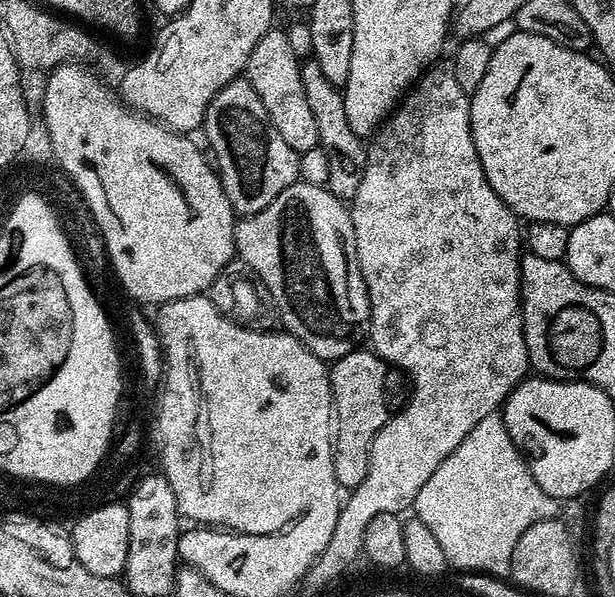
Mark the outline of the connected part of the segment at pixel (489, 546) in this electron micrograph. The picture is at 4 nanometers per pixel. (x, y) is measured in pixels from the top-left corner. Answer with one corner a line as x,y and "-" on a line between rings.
494,415
479,419
467,439
423,483
423,491
413,500
412,508
417,518
427,523
427,528
435,534
454,570
470,569
473,575
488,574
502,579
510,576
515,543
527,531
525,505
519,497
519,491
525,489
524,461
511,435
507,435
505,422

